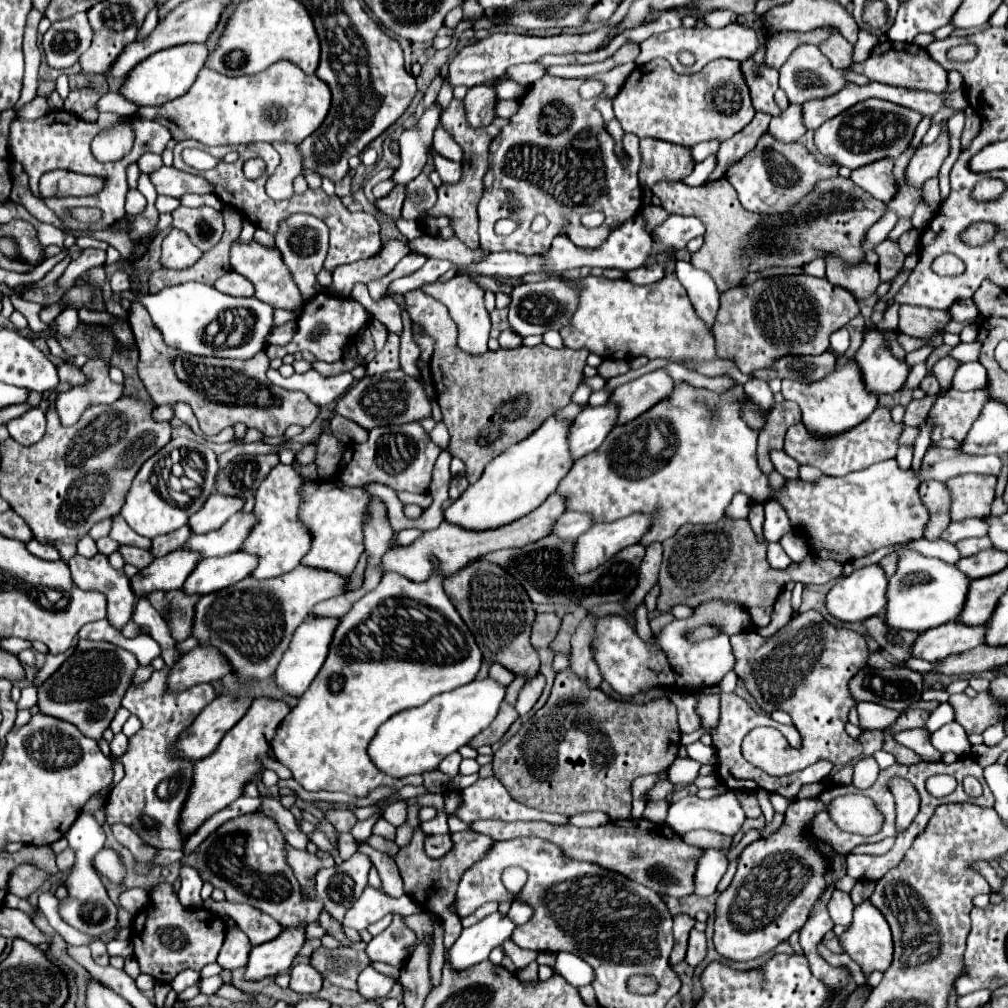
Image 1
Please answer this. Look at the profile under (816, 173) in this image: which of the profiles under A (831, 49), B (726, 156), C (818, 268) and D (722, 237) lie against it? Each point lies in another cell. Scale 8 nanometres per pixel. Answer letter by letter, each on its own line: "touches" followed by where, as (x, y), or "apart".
A: apart
B: touches (748, 153)
C: apart
D: touches (772, 214)

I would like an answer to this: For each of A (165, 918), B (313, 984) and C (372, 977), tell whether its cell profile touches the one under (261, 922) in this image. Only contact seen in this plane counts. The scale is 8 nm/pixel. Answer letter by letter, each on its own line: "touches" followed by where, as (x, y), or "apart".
A: touches (211, 911)
B: apart
C: apart

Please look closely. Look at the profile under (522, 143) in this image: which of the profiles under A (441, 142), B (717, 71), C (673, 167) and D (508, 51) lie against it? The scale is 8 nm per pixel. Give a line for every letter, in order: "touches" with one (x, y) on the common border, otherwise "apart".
A: apart
B: touches (633, 134)
C: touches (640, 164)
D: apart

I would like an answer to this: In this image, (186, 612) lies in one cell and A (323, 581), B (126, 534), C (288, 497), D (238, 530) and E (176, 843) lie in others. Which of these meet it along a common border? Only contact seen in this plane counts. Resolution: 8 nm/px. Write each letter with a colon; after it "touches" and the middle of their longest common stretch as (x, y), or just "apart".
A: touches (194, 614)
B: apart
C: apart
D: apart
E: touches (170, 632)

